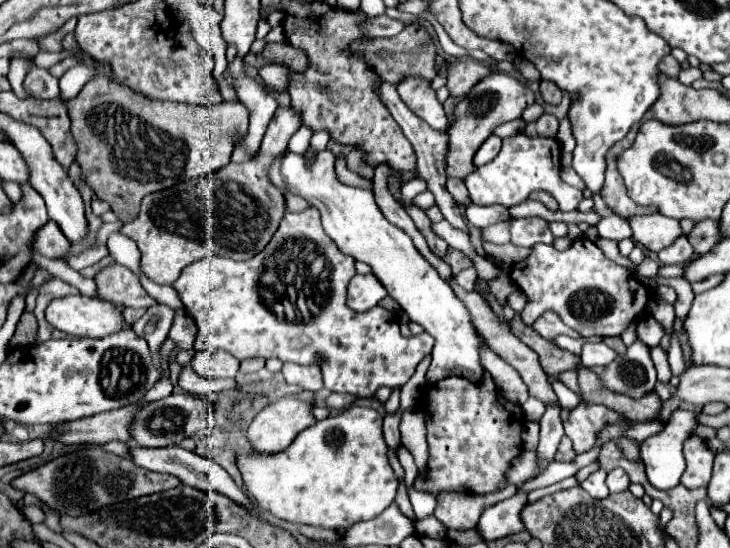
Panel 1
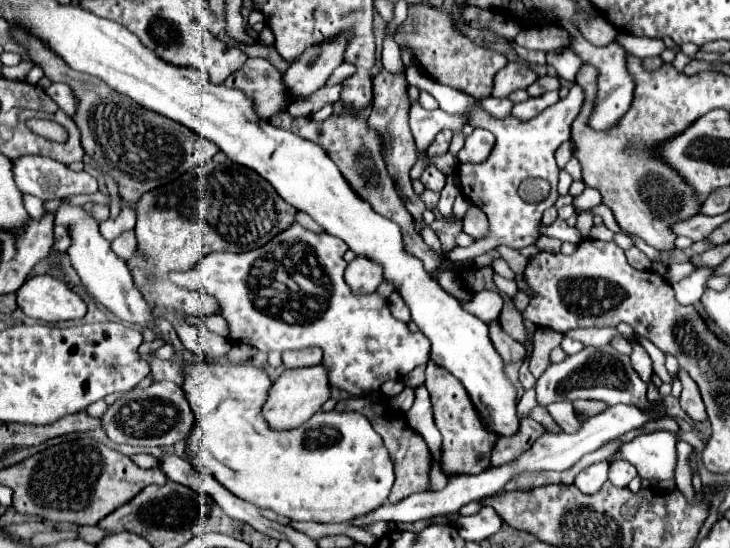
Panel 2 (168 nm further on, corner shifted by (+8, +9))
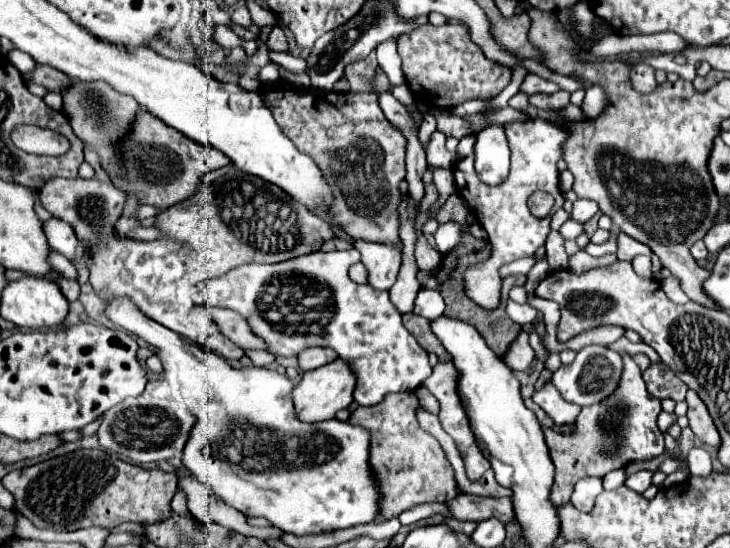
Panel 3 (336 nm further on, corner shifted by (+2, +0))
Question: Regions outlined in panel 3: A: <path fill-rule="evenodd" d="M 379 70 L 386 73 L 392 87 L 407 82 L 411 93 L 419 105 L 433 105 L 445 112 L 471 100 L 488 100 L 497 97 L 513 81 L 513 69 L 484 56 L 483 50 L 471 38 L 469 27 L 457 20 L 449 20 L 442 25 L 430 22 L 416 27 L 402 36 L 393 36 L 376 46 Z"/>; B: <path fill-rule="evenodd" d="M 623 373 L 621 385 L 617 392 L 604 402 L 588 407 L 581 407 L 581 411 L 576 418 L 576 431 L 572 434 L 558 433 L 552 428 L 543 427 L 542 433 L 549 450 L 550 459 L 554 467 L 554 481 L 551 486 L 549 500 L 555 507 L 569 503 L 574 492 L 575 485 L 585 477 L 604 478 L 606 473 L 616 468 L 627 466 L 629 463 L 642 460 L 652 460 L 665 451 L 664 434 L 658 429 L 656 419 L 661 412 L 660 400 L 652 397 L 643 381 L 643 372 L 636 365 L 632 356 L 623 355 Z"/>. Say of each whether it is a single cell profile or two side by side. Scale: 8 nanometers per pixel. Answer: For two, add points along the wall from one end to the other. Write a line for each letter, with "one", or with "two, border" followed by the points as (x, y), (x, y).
A: two, border (399, 37), (396, 41), (396, 49), (401, 60), (400, 67), (406, 81)
B: one

